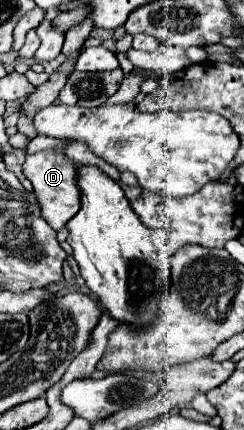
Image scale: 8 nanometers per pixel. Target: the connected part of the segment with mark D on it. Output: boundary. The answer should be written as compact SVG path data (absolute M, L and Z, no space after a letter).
M45 149L33 155L27 155L27 161L23 163L23 173L25 177L33 183L33 191L39 199L41 205L41 215L43 219L59 231L65 227L65 223L81 209L81 195L77 187L77 163L71 161L61 149Z

